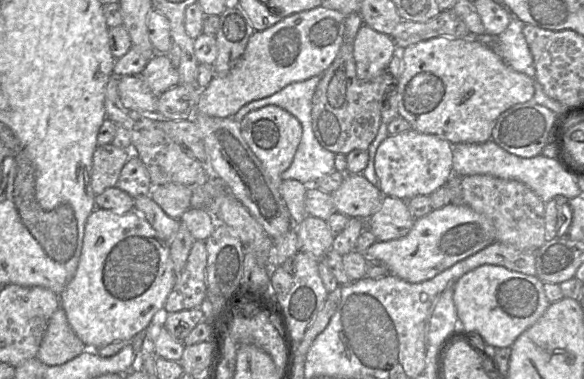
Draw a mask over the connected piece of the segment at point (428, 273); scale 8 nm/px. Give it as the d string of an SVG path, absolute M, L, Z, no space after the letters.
M450 203L417 219L404 237L389 241L377 240L364 254L366 258L384 262L390 274L410 283L420 283L434 278L495 241L496 230L488 217L464 203Z

